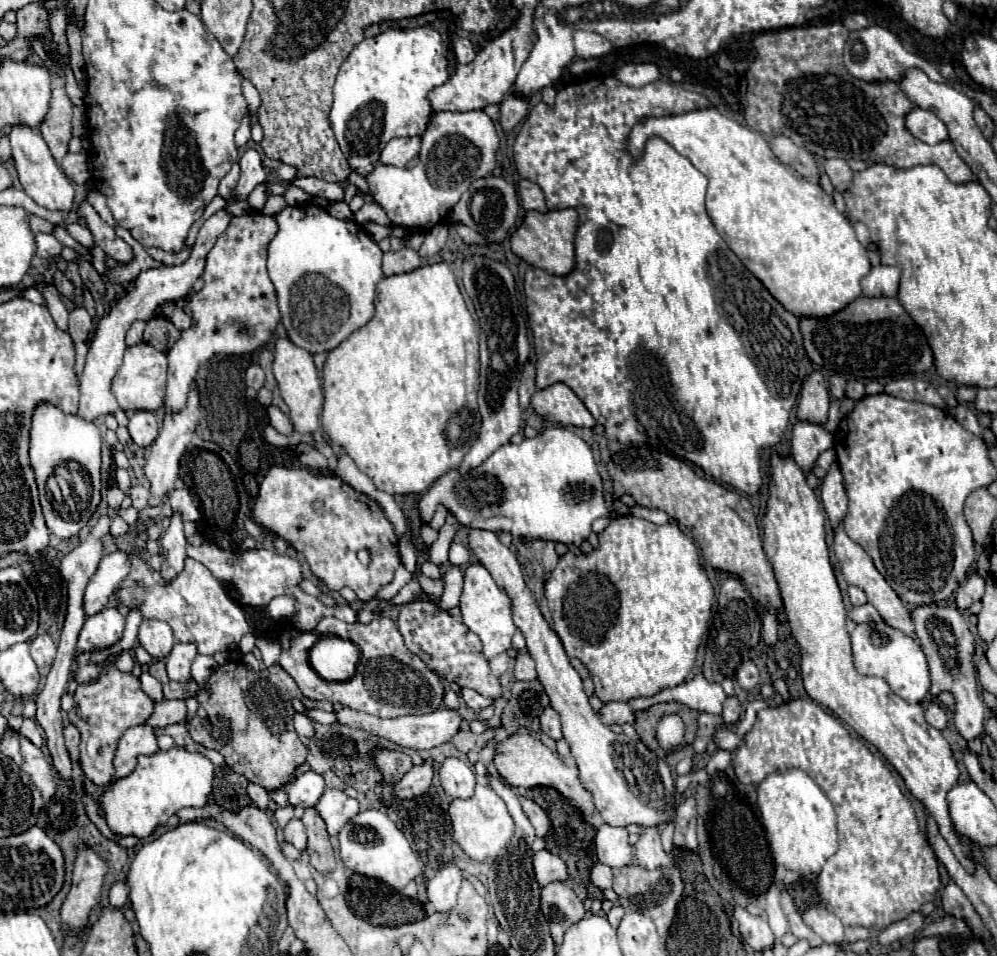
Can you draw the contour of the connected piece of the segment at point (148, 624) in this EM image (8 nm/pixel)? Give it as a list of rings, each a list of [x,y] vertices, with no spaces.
[[[143,620],[139,626],[139,644],[157,660],[165,660],[171,652],[175,638],[173,630],[163,620]]]

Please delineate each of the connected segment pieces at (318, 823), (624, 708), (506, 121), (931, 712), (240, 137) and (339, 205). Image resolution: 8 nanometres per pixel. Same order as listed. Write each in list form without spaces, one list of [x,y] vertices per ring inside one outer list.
[[[305,808],[303,824],[307,828],[307,854],[315,870],[327,874],[335,870],[335,854],[333,846],[329,842],[327,828],[323,824],[323,818],[315,812],[315,808]]]
[[[609,702],[603,706],[603,710],[599,712],[599,718],[603,720],[603,724],[613,726],[613,724],[625,724],[625,722],[633,722],[635,720],[635,710],[627,704],[627,702]]]
[[[509,92],[501,102],[501,120],[499,120],[501,130],[509,134],[527,116],[527,110],[529,110],[529,100]]]
[[[931,702],[931,704],[929,704],[929,708],[927,708],[927,712],[925,712],[925,720],[927,720],[933,728],[939,728],[939,730],[943,730],[943,728],[947,726],[947,714],[945,714],[945,710],[943,710],[937,702]]]
[[[247,110],[247,114],[245,114],[245,118],[243,118],[243,122],[241,122],[241,126],[239,126],[239,130],[235,132],[235,144],[237,144],[237,148],[243,148],[243,146],[247,146],[247,142],[251,140],[251,114],[249,114],[249,110]]]
[[[331,202],[327,212],[335,218],[341,218],[341,220],[351,220],[353,218],[353,212],[349,210],[349,206],[345,202]]]

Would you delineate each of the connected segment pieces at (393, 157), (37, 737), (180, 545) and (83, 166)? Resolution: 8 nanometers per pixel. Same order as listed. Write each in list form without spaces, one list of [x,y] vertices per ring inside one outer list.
[[[393,138],[381,152],[381,162],[383,164],[393,164],[393,166],[405,166],[413,156],[417,156],[421,150],[421,138]]]
[[[13,716],[11,720],[9,720],[9,724],[11,724],[11,728],[15,730],[15,732],[19,732],[21,736],[25,736],[25,738],[29,738],[35,746],[43,746],[43,736],[41,736],[41,728],[39,728],[39,724],[35,722],[35,720],[31,720],[31,718],[23,718],[23,716]]]
[[[179,512],[171,514],[171,524],[161,534],[159,542],[163,546],[163,558],[165,558],[161,572],[163,572],[163,578],[171,580],[171,576],[175,576],[175,572],[179,572],[179,568],[183,568],[183,562],[187,558],[187,554],[185,554],[187,540],[183,536],[183,518]]]
[[[67,154],[61,162],[63,172],[67,174],[69,180],[73,180],[75,184],[87,184],[89,180],[89,166],[87,166],[87,156],[85,154]]]

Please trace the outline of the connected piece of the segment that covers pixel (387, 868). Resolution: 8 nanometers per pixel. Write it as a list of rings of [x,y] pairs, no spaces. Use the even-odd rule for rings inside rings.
[[[379,810],[359,812],[343,826],[337,838],[339,838],[339,854],[347,868],[353,868],[355,872],[371,878],[379,878],[395,890],[401,890],[407,882],[415,880],[423,872],[421,870],[423,864],[419,856],[413,852],[405,834],[395,826],[393,820],[387,818],[387,814]]]

